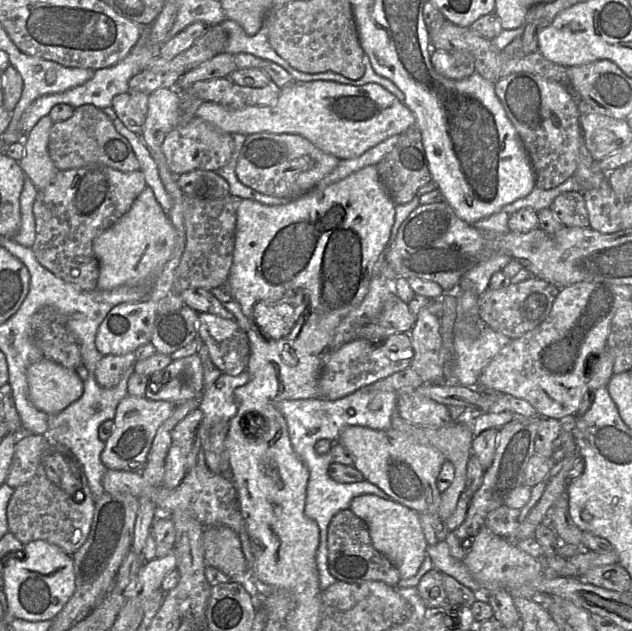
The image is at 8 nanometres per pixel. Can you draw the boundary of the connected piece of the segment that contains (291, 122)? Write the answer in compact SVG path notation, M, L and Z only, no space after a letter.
M334 81L296 82L288 85L280 90L278 102L274 106L249 106L233 110L214 102L204 102L197 109L196 117L232 135L247 136L261 132L300 135L323 152L336 156L340 160L358 158L390 137L401 135L416 125L412 112L380 85L368 83L363 86L351 86Z

